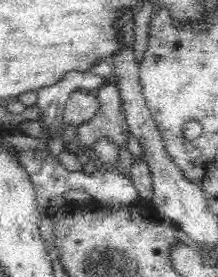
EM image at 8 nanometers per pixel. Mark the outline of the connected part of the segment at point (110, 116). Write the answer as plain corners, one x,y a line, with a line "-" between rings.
103,80
100,81
97,88
107,88
107,95
100,99
98,112
93,116
93,119
78,128
78,142
85,147
93,147
98,137
107,136
113,139
113,142
118,146
126,146
123,130
128,130
122,112
119,110
117,85

